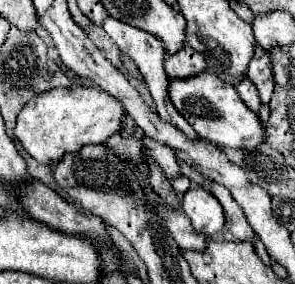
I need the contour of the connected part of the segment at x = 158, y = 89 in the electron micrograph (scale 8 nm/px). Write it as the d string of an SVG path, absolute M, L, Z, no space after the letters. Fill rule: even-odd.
M107 17L103 29L105 29L107 35L117 43L117 47L119 47L121 51L125 51L125 53L135 61L135 65L137 65L139 71L143 73L145 83L147 83L147 87L149 87L149 91L151 91L151 95L153 95L153 99L155 99L155 103L157 103L157 115L159 115L163 121L169 121L171 125L177 125L177 129L181 129L181 131L185 133L185 137L197 139L197 133L193 133L193 127L177 113L177 109L171 105L171 101L169 101L169 97L167 97L167 83L169 83L169 81L167 81L165 71L163 71L165 47L161 45L161 41L157 41L157 37L153 37L151 33L145 33L145 31L141 31L141 29L137 29L137 27L131 27L131 25L127 25L127 23L121 23L121 21L113 19L113 17Z

